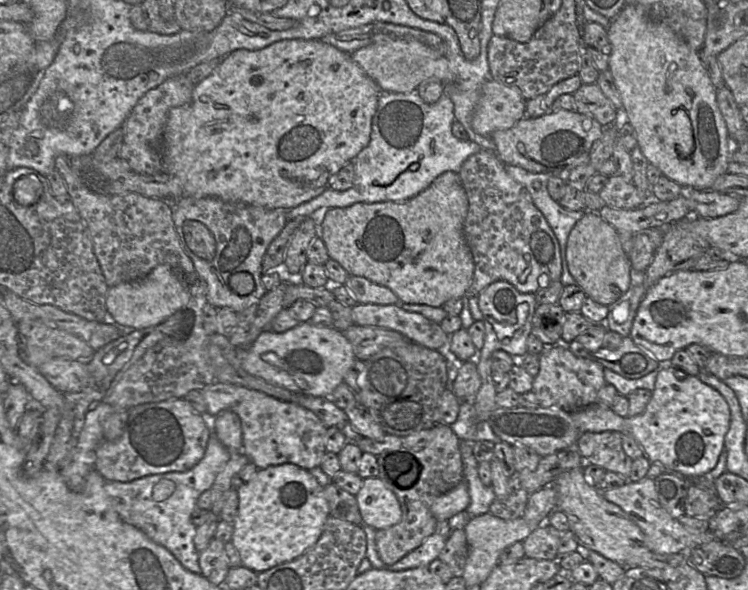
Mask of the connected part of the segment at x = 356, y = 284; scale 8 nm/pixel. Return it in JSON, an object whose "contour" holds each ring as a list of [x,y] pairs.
{"contour":[[[349,275],[344,285],[357,304],[398,305],[402,303],[389,288],[371,282],[365,277]]]}

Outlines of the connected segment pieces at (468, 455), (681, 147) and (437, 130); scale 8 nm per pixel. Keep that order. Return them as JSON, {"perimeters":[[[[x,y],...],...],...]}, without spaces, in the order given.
{"perimeters":[[[[460,440],[460,453],[463,463],[463,480],[467,482],[470,504],[466,511],[470,517],[489,512],[489,507],[496,499],[492,486],[485,486],[478,474],[478,462],[473,455],[473,444]]],[[[626,3],[610,20],[607,37],[611,45],[608,69],[620,93],[627,121],[633,126],[637,146],[648,162],[683,189],[710,191],[712,184],[727,172],[732,142],[719,110],[716,90],[696,50],[667,25],[650,19],[641,6]]],[[[417,90],[410,93],[381,92],[372,119],[370,142],[354,159],[353,186],[344,191],[326,189],[319,196],[288,211],[289,219],[321,217],[327,209],[348,207],[359,202],[406,201],[427,189],[444,172],[459,173],[462,164],[482,148],[470,139],[463,141],[453,135],[455,120],[453,102],[445,93],[436,103],[427,104]]]]}

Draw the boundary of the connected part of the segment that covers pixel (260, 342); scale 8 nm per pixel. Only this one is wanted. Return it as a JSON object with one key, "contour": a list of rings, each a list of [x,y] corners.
{"contour":[[[299,323],[285,333],[264,332],[248,347],[237,348],[243,369],[270,384],[293,393],[314,397],[329,397],[356,361],[351,343],[334,327]]]}

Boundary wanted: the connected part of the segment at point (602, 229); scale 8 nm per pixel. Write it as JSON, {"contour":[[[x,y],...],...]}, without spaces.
{"contour":[[[587,211],[572,228],[566,249],[570,274],[587,297],[609,306],[617,301],[630,286],[632,265],[624,252],[618,231],[597,212]]]}

